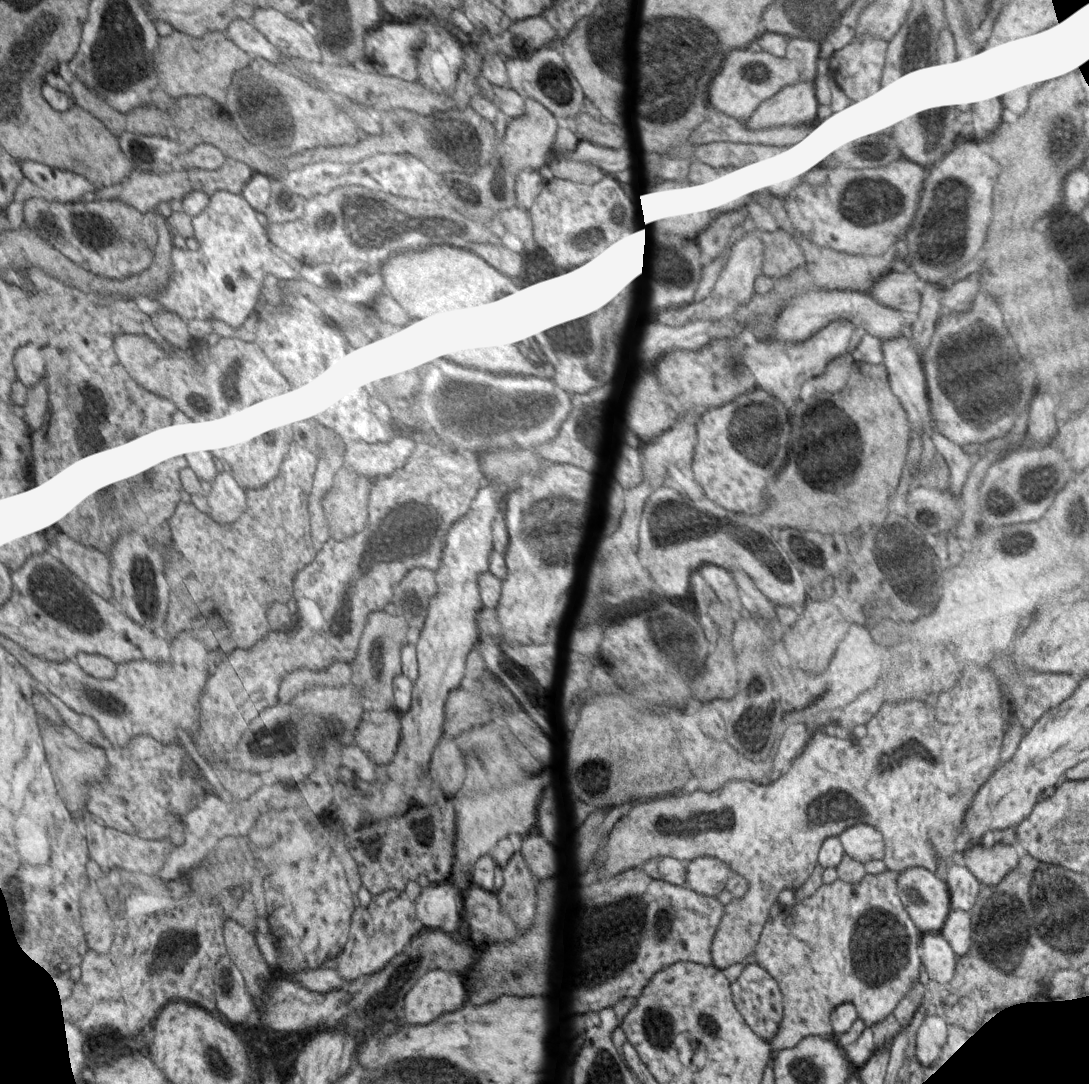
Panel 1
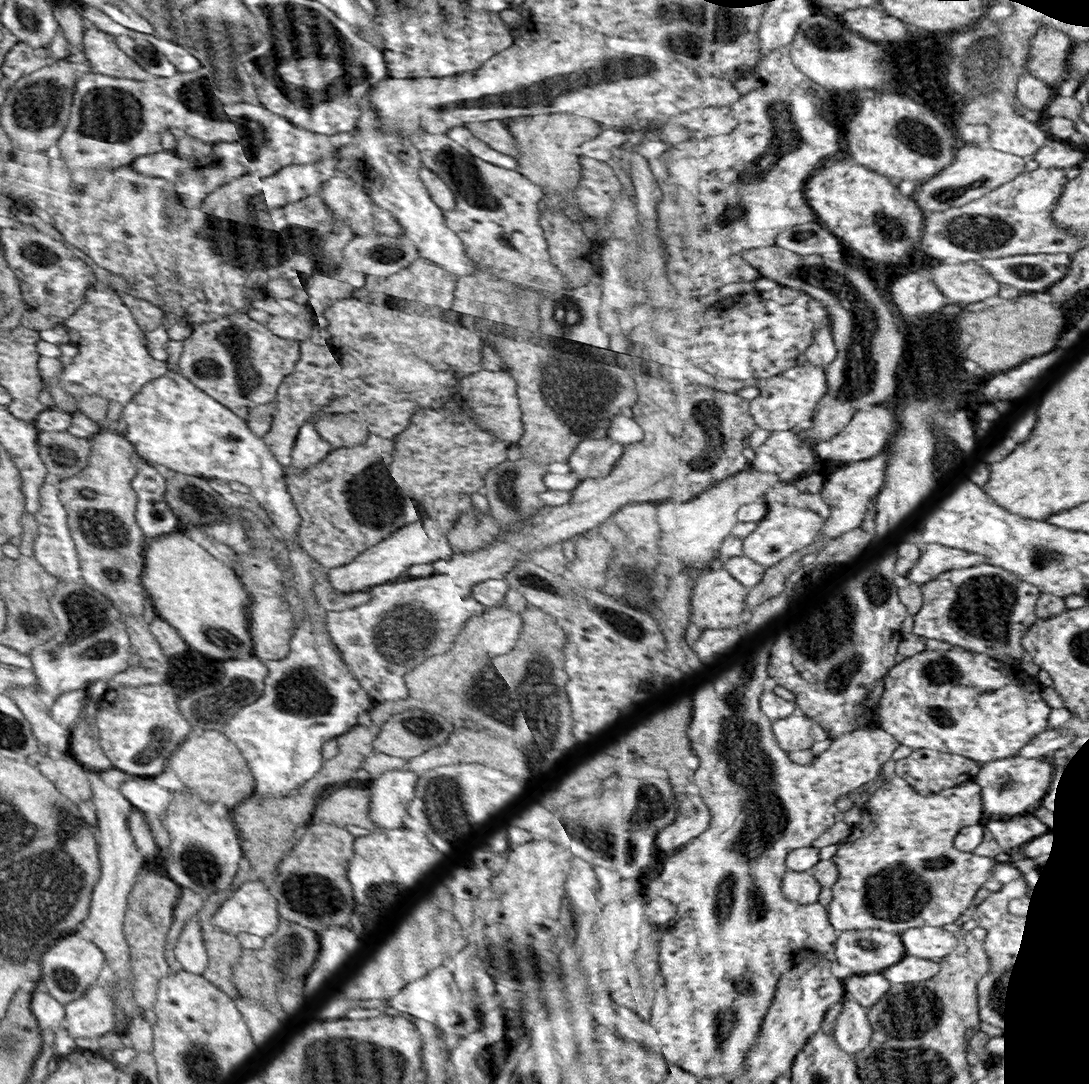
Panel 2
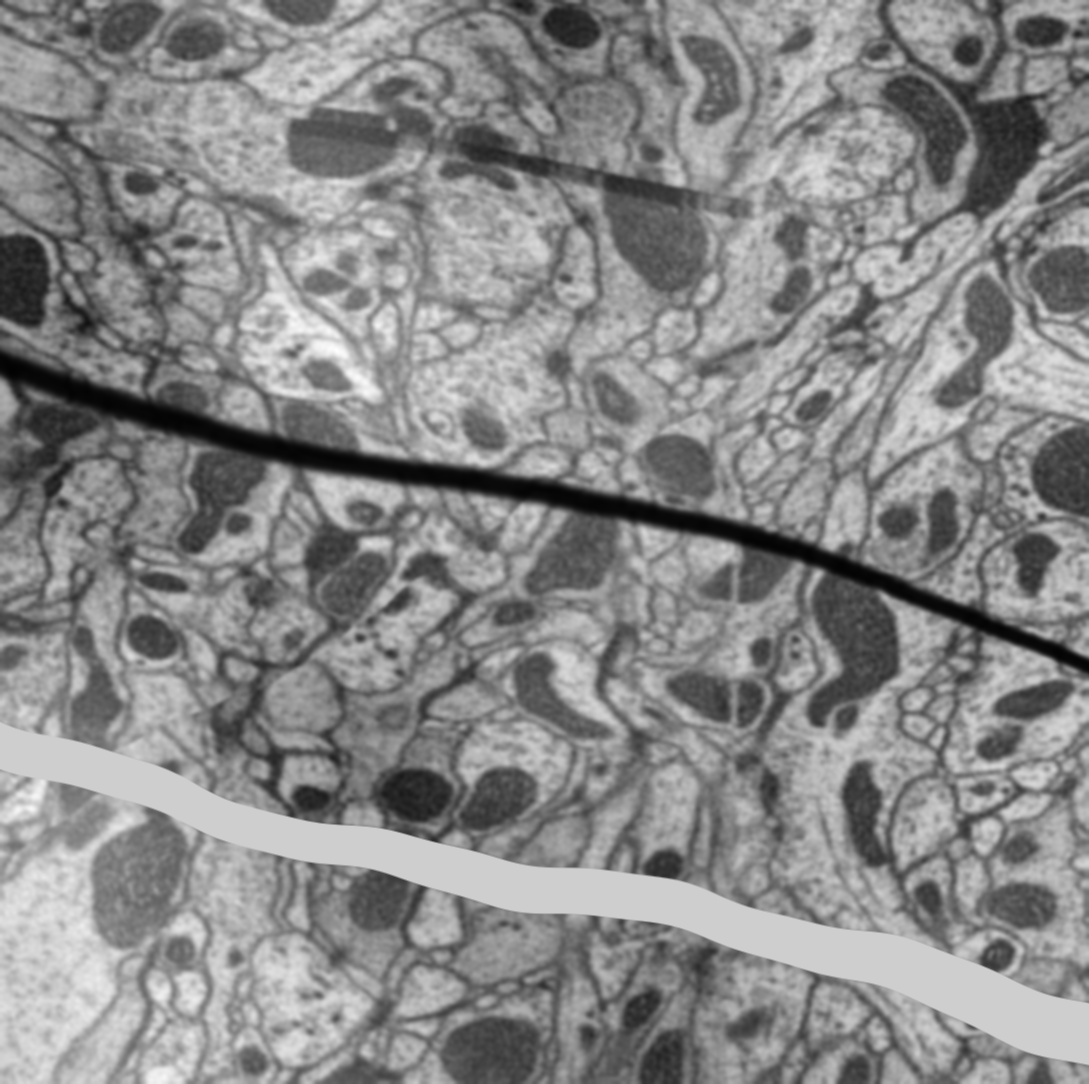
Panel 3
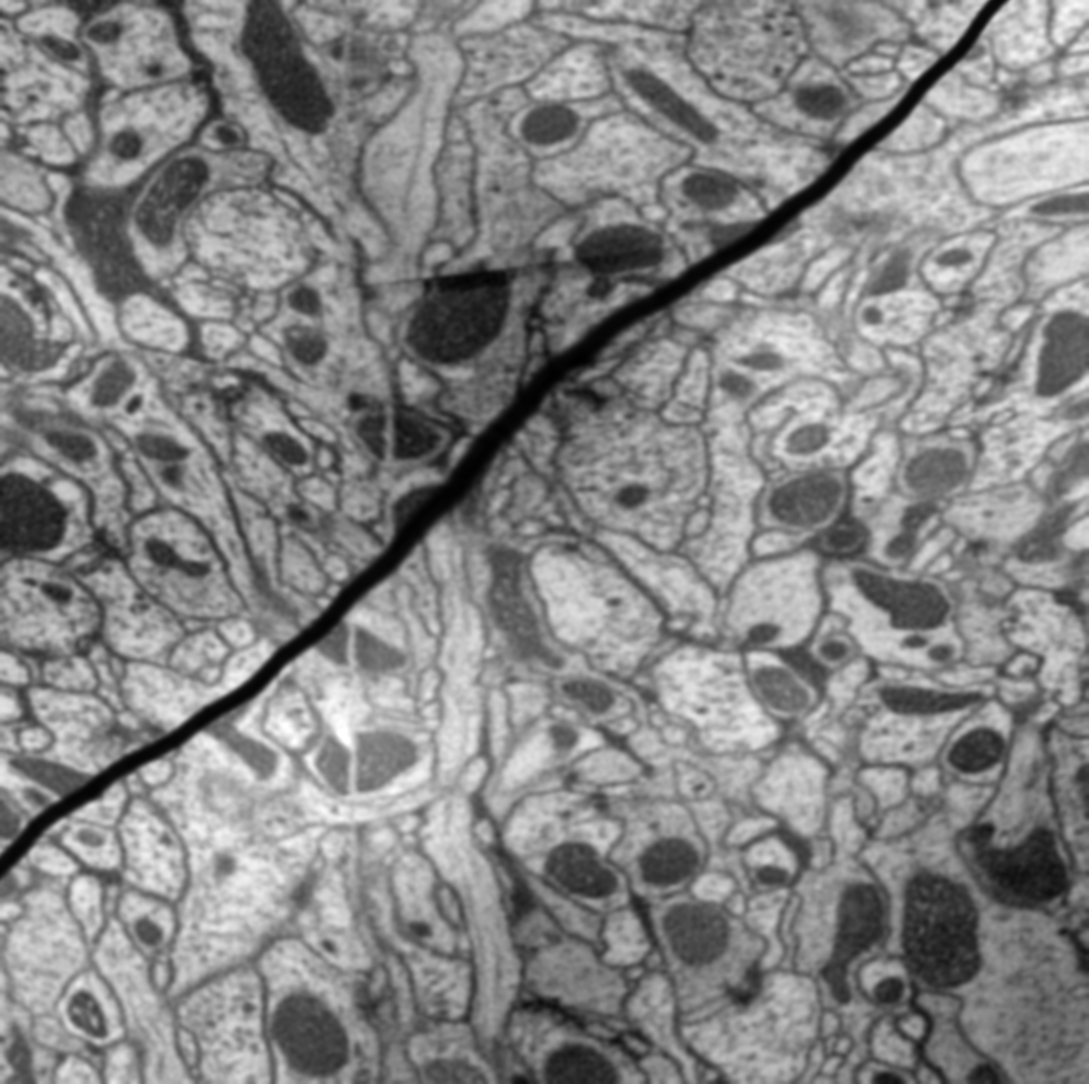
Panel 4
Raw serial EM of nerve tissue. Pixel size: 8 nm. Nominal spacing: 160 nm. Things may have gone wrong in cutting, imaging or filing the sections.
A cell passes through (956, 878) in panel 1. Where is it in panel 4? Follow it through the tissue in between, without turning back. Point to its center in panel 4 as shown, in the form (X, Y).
(85, 894)

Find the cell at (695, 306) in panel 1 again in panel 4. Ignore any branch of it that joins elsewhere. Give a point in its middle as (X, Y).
(715, 887)

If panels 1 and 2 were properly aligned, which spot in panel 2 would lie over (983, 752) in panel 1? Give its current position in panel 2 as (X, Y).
(732, 1028)

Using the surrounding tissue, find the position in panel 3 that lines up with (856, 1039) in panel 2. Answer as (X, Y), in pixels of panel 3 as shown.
(971, 870)

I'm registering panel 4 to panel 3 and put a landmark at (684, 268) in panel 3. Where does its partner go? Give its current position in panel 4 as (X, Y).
(427, 350)

